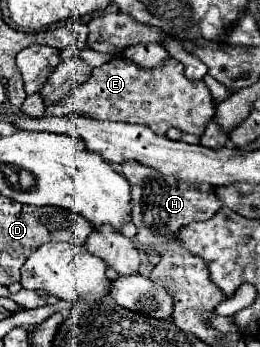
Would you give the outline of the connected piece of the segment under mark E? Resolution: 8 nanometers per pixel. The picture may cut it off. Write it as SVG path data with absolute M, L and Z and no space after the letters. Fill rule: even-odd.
M126 57L112 59L100 67L94 67L88 83L78 85L66 101L46 107L46 115L72 115L86 113L92 119L104 121L124 121L142 123L150 127L156 135L164 135L170 127L192 133L196 137L204 135L206 123L216 113L212 97L204 81L188 81L184 77L184 65L176 59L168 59L166 65L156 69L140 69Z

